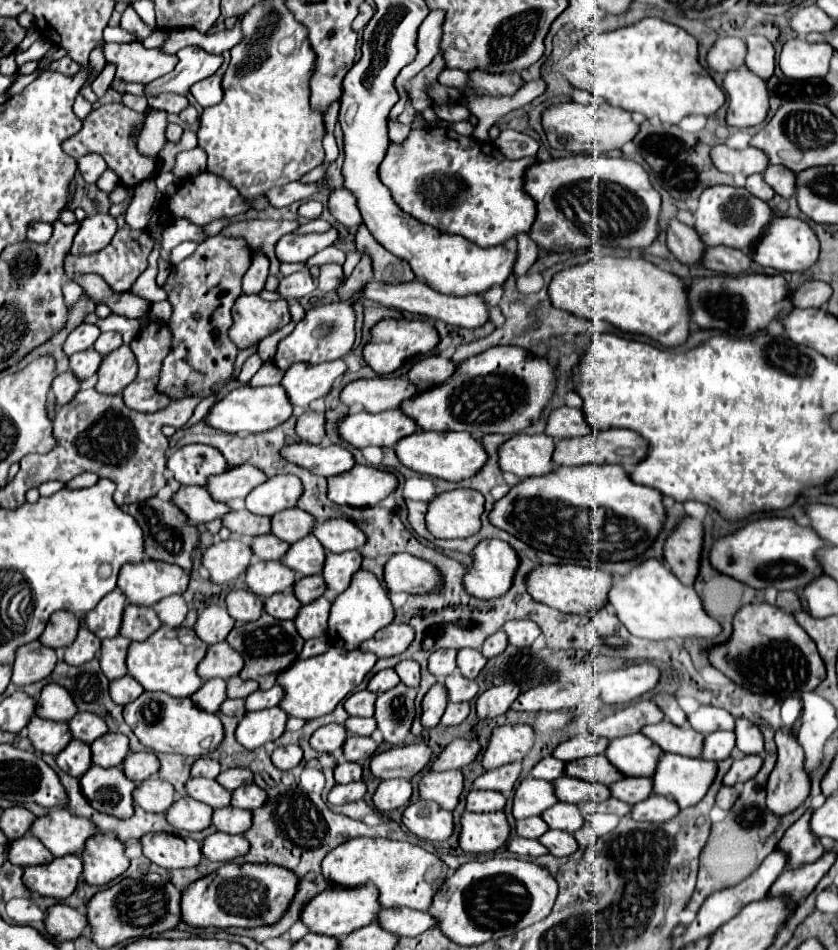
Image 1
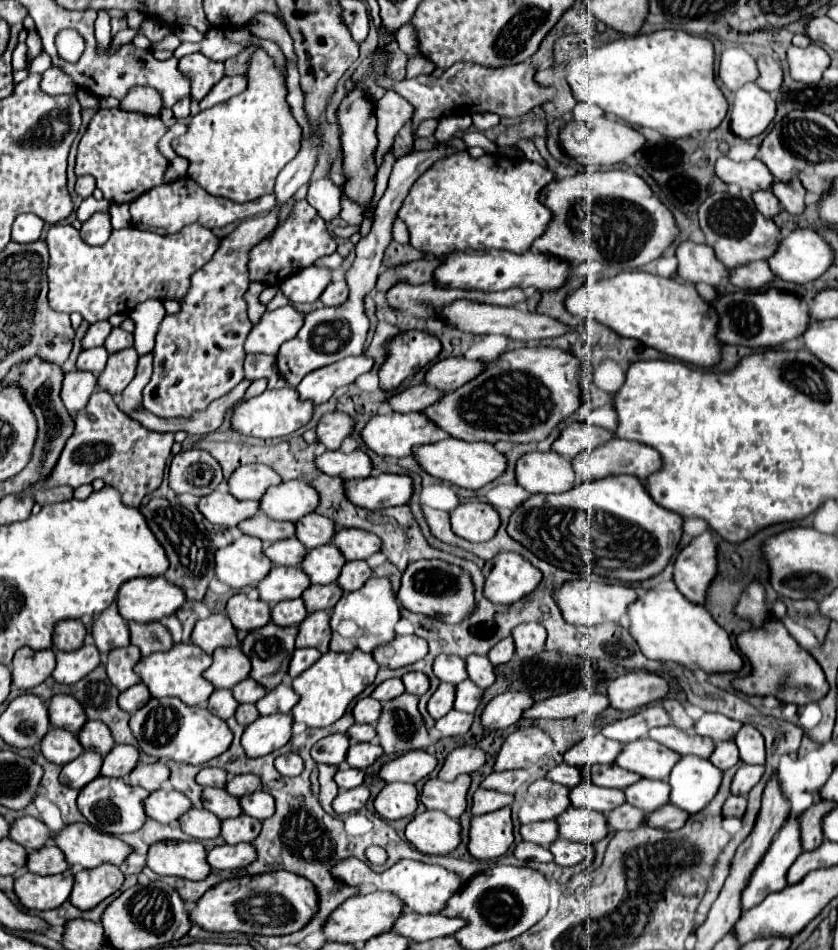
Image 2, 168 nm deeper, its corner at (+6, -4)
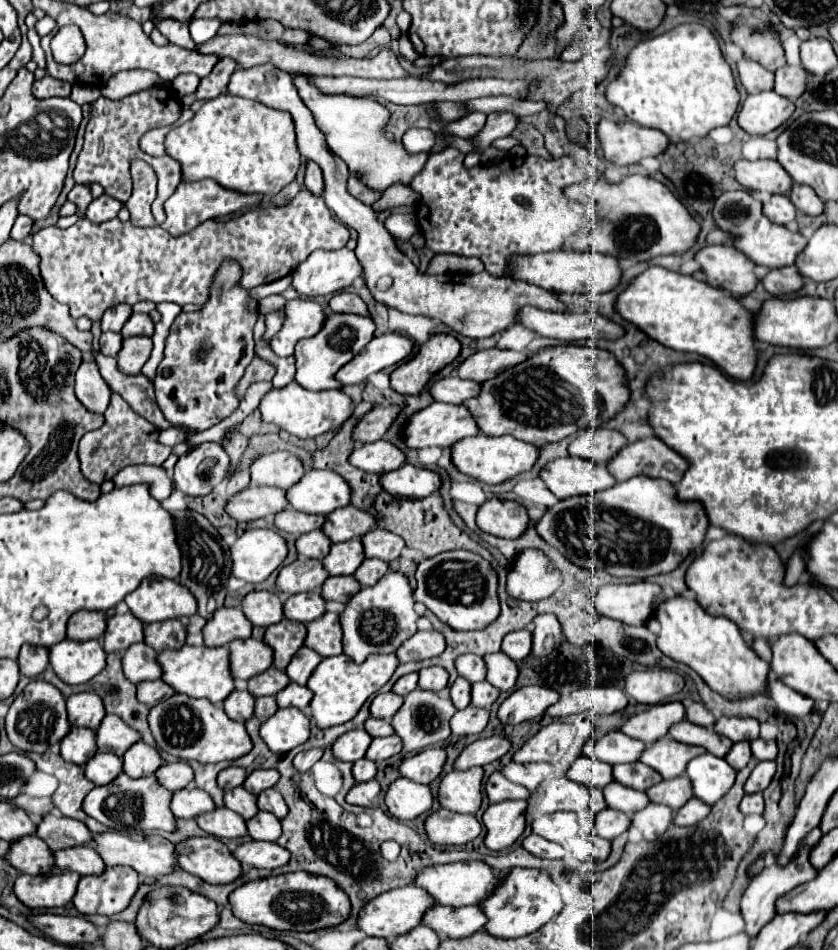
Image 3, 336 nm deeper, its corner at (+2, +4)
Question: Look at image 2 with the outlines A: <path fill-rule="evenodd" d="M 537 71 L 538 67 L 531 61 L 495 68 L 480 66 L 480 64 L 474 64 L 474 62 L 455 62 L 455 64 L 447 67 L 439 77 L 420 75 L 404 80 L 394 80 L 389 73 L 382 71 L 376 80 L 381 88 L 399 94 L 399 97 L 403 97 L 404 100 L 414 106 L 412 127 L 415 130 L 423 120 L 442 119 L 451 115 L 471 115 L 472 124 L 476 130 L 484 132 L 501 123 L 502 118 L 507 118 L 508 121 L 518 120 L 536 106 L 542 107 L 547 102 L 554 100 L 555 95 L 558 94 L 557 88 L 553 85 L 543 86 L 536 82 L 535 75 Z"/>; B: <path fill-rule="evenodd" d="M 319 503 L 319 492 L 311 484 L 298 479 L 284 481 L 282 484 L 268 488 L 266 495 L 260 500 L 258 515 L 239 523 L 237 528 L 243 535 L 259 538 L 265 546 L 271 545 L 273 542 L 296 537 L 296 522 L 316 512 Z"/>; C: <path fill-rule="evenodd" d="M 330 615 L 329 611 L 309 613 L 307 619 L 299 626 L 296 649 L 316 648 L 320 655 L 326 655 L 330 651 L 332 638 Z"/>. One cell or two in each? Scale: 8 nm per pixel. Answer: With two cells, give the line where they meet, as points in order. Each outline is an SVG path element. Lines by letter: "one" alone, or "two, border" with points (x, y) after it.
A: two, border (470, 114), (477, 111), (493, 111), (501, 118)
B: two, border (260, 511), (277, 520), (295, 522)
C: one

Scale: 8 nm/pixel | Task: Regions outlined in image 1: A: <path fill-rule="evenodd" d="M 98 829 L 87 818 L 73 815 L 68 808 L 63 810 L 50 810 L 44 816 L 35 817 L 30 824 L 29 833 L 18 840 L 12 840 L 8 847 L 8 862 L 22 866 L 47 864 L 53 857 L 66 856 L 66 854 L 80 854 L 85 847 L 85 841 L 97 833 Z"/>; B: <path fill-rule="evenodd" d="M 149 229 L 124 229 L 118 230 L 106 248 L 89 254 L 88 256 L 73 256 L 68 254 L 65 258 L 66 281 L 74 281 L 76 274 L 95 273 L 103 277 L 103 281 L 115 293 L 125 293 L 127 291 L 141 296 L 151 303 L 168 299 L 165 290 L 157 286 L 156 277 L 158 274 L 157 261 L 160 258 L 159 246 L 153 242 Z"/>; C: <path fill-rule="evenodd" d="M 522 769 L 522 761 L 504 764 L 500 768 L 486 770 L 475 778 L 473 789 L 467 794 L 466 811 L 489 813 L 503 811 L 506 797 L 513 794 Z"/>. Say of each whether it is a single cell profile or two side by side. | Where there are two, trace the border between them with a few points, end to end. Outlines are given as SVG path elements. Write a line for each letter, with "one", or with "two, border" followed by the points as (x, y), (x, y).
A: two, border (29, 833), (42, 844), (54, 856)
B: two, border (156, 245), (149, 252), (144, 270), (132, 282), (129, 290)
C: two, border (473, 789), (493, 789), (501, 791), (506, 796)

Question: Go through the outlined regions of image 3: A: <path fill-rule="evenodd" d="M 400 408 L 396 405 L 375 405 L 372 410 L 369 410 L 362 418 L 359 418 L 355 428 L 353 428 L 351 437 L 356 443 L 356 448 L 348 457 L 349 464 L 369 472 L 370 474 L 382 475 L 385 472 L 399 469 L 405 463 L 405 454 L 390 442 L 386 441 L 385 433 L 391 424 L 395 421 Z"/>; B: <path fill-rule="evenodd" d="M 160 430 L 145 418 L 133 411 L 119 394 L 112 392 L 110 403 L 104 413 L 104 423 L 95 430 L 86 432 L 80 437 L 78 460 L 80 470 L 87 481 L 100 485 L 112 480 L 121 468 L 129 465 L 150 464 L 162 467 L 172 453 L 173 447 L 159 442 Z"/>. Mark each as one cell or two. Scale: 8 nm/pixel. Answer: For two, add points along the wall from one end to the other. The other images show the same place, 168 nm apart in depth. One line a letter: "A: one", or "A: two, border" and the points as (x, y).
A: two, border (384, 438), (370, 441), (356, 445)
B: one

